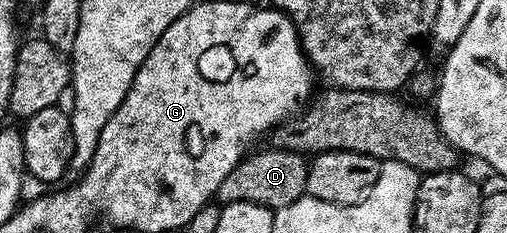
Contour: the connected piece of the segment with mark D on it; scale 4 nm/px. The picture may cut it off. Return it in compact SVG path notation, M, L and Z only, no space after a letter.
M257 149L255 152L249 153L232 169L230 176L226 176L226 180L222 180L218 195L221 203L262 204L266 209L275 212L278 209L286 208L286 204L294 204L300 198L305 197L309 159L298 152L267 149Z

